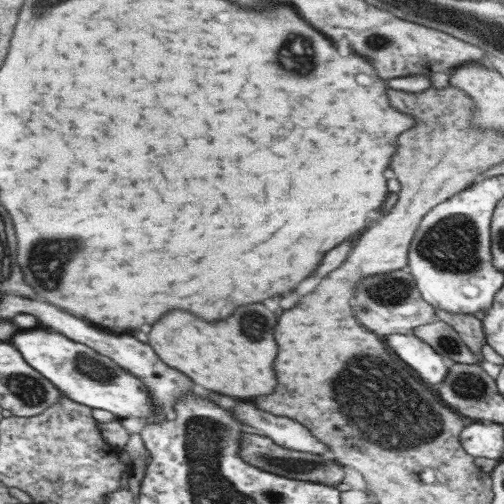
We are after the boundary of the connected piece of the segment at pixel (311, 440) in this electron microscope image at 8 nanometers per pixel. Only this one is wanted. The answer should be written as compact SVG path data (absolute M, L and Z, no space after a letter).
M239 400L236 406L229 409L229 412L247 425L250 432L269 437L281 447L303 453L328 454L325 444L317 441L307 427L293 419L261 412L261 409L246 400Z

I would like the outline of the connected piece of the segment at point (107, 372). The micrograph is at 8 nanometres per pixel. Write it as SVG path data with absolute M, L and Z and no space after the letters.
M25 330L15 334L13 340L9 342L21 352L31 368L56 385L60 394L72 401L89 408L107 410L116 420L138 418L147 422L155 414L151 393L140 378L126 372L117 363L109 360L109 357L83 346L80 342L67 340L57 332L45 332L45 330Z

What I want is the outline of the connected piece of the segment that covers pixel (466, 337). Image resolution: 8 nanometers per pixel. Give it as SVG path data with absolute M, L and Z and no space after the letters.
M435 310L437 320L441 320L448 324L459 334L459 337L465 346L477 356L481 356L481 346L485 344L485 337L482 331L481 321L472 314L451 314L441 310Z

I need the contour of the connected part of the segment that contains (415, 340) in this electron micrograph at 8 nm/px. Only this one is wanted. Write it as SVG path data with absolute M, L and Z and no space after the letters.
M393 334L385 338L389 342L389 348L401 356L401 360L411 366L421 380L427 384L437 384L448 375L449 363L440 353L437 353L430 345L425 344L420 337L413 334L401 336Z

